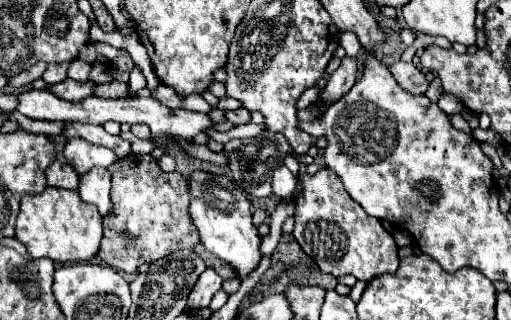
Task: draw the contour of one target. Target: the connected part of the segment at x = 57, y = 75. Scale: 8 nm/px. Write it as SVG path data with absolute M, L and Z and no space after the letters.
M72 61L68 63L52 63L48 65L48 69L44 71L42 79L48 83L48 85L54 85L54 83L60 83L64 79L68 79L68 67L70 67Z

